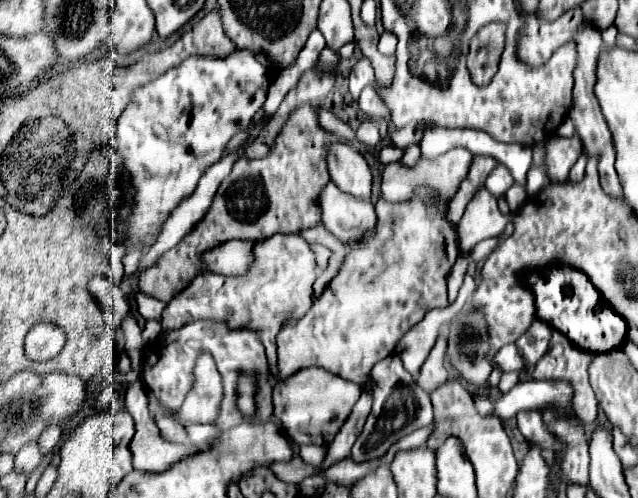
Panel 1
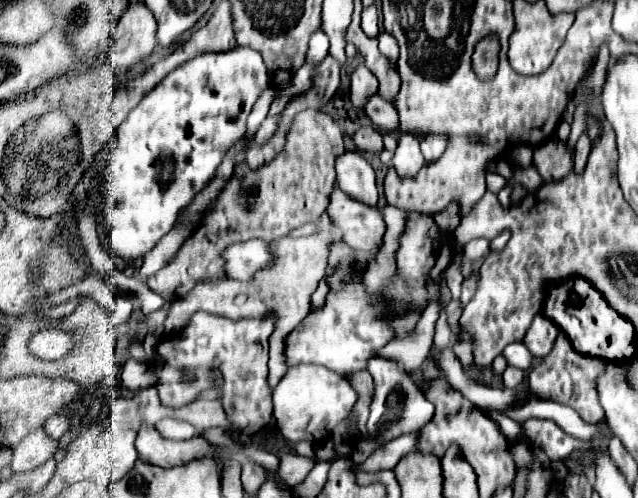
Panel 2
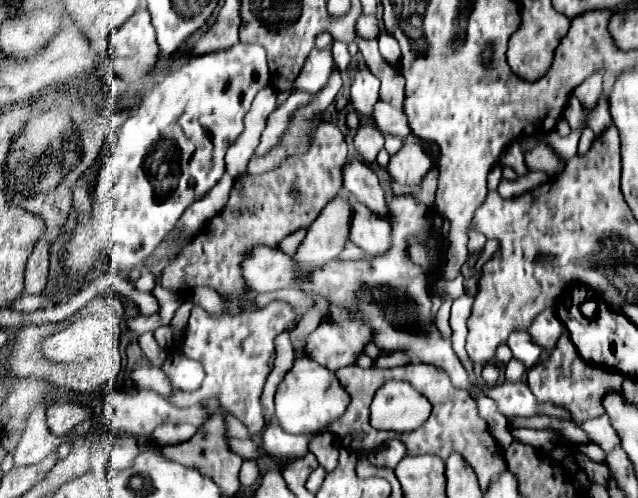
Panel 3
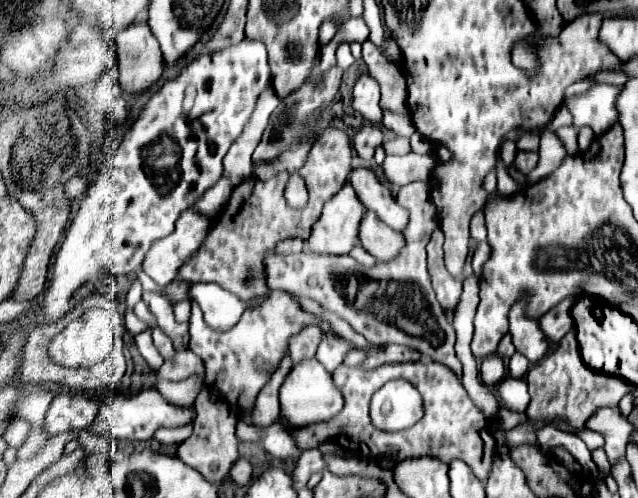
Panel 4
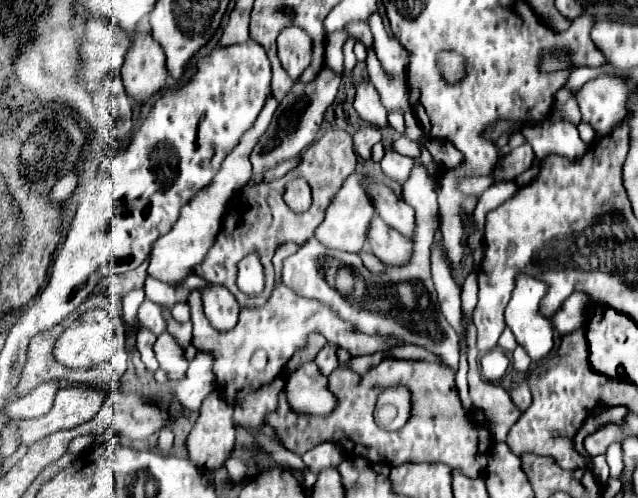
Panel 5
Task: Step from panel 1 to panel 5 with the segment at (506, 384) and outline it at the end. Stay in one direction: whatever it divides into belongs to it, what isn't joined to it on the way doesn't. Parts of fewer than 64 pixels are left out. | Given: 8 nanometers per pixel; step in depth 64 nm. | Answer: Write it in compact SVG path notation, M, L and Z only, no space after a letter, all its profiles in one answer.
M518 346L518 348L514 350L512 360L514 360L514 368L520 370L520 372L528 372L530 366L532 366L532 360L530 360L530 356L526 354L526 350L524 350L522 346Z

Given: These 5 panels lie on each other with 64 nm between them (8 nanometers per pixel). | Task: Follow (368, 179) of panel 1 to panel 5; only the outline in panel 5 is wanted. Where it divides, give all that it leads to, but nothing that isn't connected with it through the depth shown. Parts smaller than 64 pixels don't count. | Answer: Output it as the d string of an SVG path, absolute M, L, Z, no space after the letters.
M376 180L368 182L368 192L374 200L378 216L394 230L402 232L406 238L414 240L414 228L416 228L416 216L414 208L406 204L402 198L398 198L390 188L384 184L378 184Z

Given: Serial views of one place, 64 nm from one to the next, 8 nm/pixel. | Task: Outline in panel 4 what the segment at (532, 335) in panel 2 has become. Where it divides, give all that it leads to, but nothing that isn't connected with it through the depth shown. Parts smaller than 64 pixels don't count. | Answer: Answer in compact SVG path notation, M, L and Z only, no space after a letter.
M574 296L562 300L556 308L552 308L540 318L540 326L550 342L558 342L566 332L574 328L574 318L570 316L570 308L574 306L574 300L576 300Z

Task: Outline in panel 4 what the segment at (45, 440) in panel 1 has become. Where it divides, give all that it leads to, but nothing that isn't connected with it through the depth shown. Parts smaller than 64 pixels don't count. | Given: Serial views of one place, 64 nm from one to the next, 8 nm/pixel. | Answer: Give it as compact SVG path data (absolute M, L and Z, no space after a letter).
M58 394L44 418L44 430L54 436L60 432L80 430L94 422L100 404L82 394Z

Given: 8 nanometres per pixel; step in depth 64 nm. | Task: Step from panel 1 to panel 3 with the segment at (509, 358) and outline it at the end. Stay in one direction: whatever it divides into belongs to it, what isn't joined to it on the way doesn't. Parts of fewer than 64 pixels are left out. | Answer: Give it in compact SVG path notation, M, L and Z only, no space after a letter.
M514 330L508 338L508 346L510 346L514 358L522 360L528 368L534 366L540 360L542 352L544 352L542 346L532 342L532 336L530 336L528 330Z

